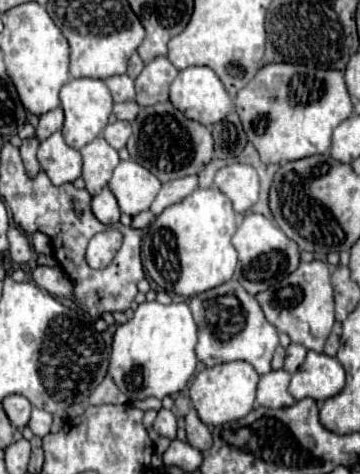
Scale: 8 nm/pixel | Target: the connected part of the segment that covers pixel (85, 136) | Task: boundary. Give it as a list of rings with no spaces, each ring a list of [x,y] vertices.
[[[69,71],[69,81],[67,85],[63,85],[61,93],[59,93],[59,99],[61,99],[61,107],[65,111],[65,125],[63,125],[63,137],[67,141],[69,147],[73,149],[81,149],[85,147],[87,143],[91,143],[97,135],[103,133],[103,127],[107,125],[109,121],[109,115],[112,114],[113,95],[107,91],[107,85],[105,81],[101,79],[93,78],[74,78]]]

